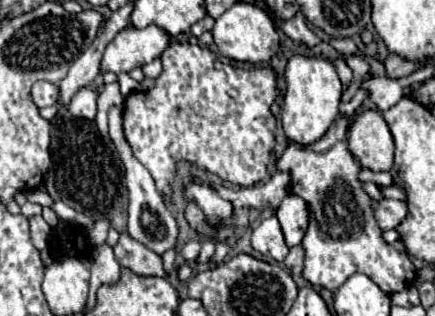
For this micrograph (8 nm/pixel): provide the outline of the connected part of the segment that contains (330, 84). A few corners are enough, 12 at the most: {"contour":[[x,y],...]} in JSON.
{"contour":[[330,60],[286,66],[282,126],[310,146],[338,116],[342,82]]}

